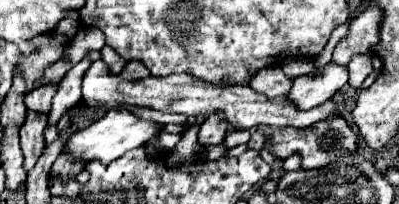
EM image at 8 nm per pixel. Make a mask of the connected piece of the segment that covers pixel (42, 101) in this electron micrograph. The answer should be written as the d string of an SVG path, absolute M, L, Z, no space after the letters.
M46 84L46 86L38 86L36 90L28 92L24 96L24 104L28 110L34 110L34 112L44 112L48 114L50 112L50 104L52 104L52 96L56 94L58 90L58 84Z

